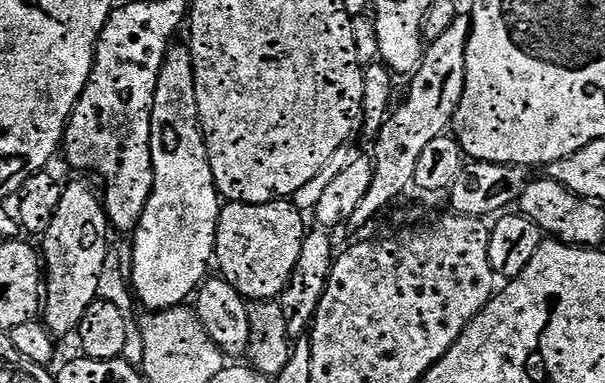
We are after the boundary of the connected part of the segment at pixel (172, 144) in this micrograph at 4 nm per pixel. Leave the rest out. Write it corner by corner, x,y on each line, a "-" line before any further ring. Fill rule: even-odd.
172,44
167,50
167,58
163,64
163,70
160,73
159,86
156,91
155,106
152,111
152,123
157,127
152,135
152,171
155,178
153,179
153,187
151,194
147,200
145,211
141,215
139,224
133,230
135,236
135,246
131,249
131,271
129,270
129,281
141,305
145,305
145,309
150,312
159,312
163,309
173,309
186,304
190,296
198,290
199,286
206,280
208,276
207,268
213,265
215,255
215,236
219,234
219,222
221,220
221,194
215,185
215,176
213,175
213,167
211,166
211,156
207,153
207,138
203,132
203,123
199,120
199,104
197,103
197,91
195,90
195,68
193,68
193,59
191,58
190,48
186,44

